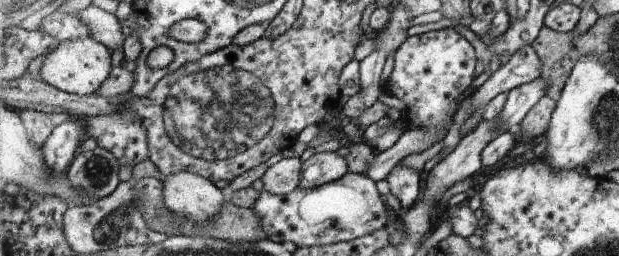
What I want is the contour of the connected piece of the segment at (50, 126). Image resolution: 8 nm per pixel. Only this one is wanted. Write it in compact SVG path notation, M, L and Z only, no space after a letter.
M33 109L19 110L19 117L33 142L44 146L52 132L63 124L68 116L64 113L44 113Z

